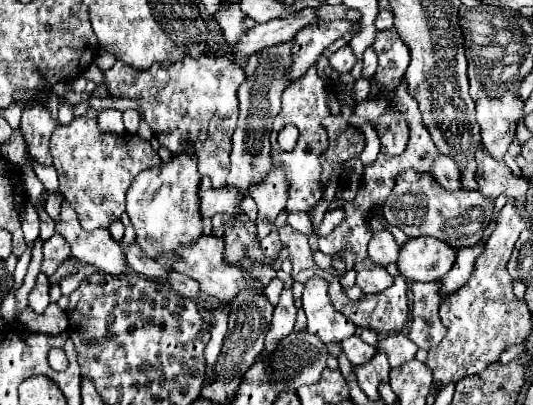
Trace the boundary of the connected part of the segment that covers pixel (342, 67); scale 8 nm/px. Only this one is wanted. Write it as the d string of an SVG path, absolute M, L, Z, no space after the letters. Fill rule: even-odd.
M342 47L340 51L336 51L332 57L330 57L330 65L332 69L336 69L338 73L350 73L352 67L354 67L354 53L350 47Z

